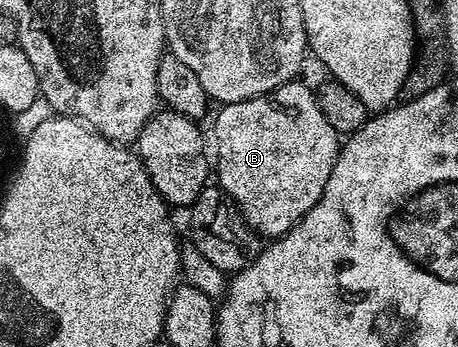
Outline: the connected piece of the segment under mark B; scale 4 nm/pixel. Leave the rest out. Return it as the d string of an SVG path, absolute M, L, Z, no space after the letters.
M302 82L283 84L264 96L226 104L219 110L216 156L214 152L214 176L220 179L217 180L219 187L239 206L253 232L264 238L285 236L323 198L330 170L334 170L336 155L340 152L341 137L326 122L317 93Z

